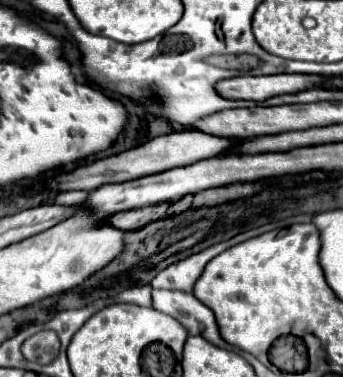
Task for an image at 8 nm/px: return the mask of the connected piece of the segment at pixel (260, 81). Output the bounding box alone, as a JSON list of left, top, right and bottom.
[215,74,325,102]

